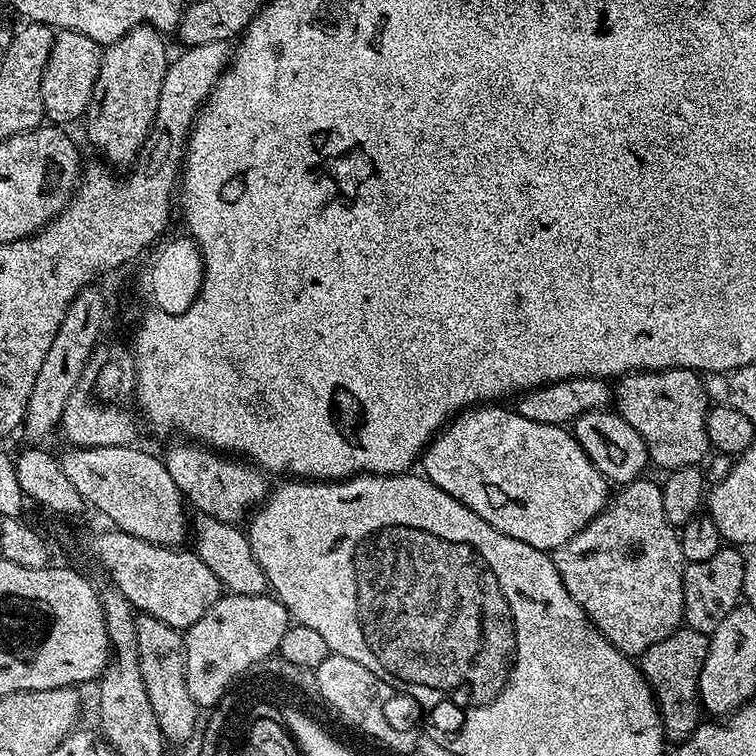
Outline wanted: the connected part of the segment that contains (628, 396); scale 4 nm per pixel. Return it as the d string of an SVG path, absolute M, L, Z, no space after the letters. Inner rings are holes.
M691 368L629 372L627 376L619 377L614 384L615 411L626 422L630 422L634 430L638 430L642 442L646 442L649 461L663 470L691 468L709 455L709 407L710 401L701 373Z

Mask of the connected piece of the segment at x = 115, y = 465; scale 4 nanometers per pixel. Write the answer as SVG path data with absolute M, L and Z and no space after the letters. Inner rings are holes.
M126 444L97 448L72 446L67 450L65 456L59 457L60 468L78 494L82 494L85 505L97 508L113 529L167 548L183 545L183 540L189 539L190 516L184 513L185 498L178 486L174 486L174 478L170 478L170 470L166 470L159 455Z

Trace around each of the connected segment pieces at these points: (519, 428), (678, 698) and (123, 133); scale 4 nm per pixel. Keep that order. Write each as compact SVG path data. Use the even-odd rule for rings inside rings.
M473 406L459 413L425 448L422 457L423 475L431 484L436 484L442 490L446 490L446 494L450 494L450 498L458 498L458 502L462 502L470 510L474 510L474 514L478 514L478 518L486 518L486 522L490 522L490 526L494 526L494 530L502 530L502 534L510 534L510 538L518 538L518 542L526 542L543 552L555 550L584 527L587 521L594 519L598 510L605 507L610 496L610 491L608 492L610 481L602 473L597 472L595 466L588 461L587 454L576 443L575 435L567 427L530 422L530 418L522 418L519 412L511 407L508 407L509 409L500 407L504 406Z
M681 626L662 642L654 642L638 657L640 672L652 687L656 704L660 708L660 721L669 741L679 742L694 734L696 725L701 723L700 675L708 653L708 636L687 626Z
M151 24L134 26L118 42L107 45L100 54L98 82L94 82L92 101L88 103L86 121L88 120L88 140L101 152L109 165L135 165L136 157L144 144L148 132L158 110L158 94L162 90L162 78L166 78L166 70L170 63L168 48L164 45L165 33L159 32Z

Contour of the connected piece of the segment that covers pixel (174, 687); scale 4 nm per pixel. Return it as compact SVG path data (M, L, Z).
M143 614L136 617L138 630L138 666L142 670L142 682L146 682L146 694L150 697L150 707L158 714L158 726L169 745L184 744L196 732L196 719L202 715L201 709L190 698L186 690L186 658L184 657L184 637L181 629L166 626L153 616Z

